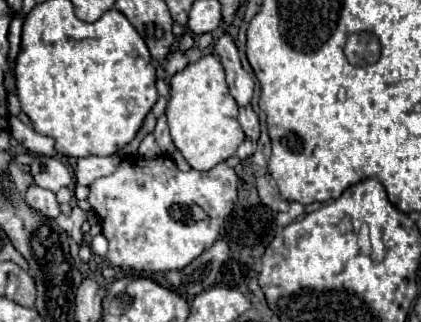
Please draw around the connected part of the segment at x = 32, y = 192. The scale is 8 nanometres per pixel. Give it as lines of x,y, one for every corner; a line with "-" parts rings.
30,186
24,194
22,194
22,200
38,210
42,216
46,218
58,218
60,216
60,204
56,200
56,194
52,190
44,190
40,186

